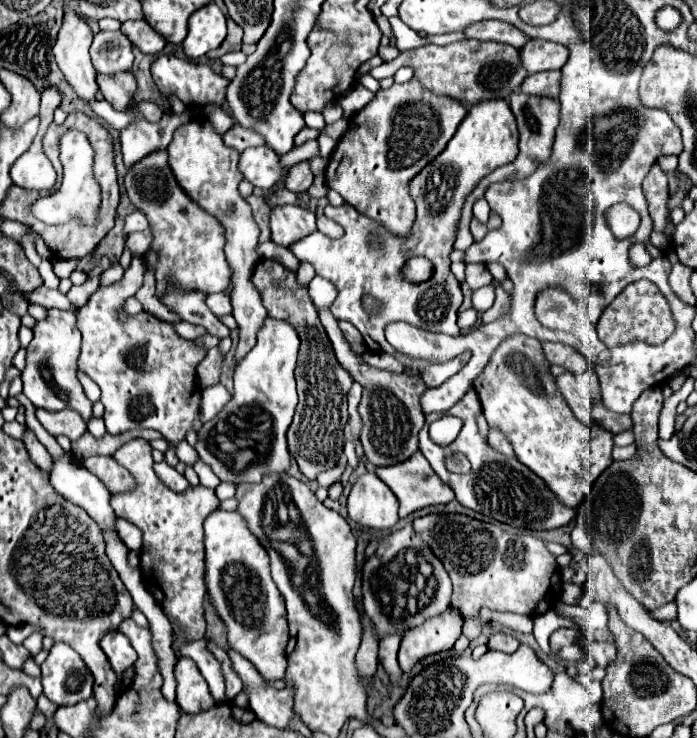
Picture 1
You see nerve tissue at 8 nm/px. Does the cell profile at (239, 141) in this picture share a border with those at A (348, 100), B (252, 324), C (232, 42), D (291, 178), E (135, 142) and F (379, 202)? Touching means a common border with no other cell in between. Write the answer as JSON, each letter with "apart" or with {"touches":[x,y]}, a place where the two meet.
{"A":"apart","B":{"touches":[228,145]},"C":"apart","D":"apart","E":"apart","F":"apart"}

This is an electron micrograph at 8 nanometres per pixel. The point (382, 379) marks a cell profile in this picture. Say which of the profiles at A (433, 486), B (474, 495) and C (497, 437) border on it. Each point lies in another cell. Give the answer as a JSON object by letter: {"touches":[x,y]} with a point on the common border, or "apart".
{"A":{"touches":[397,463]},"B":{"touches":[419,432]},"C":"apart"}

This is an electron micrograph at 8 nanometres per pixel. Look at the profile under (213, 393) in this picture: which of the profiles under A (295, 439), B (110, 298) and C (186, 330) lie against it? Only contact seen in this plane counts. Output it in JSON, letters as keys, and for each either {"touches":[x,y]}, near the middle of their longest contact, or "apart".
{"A":"apart","B":{"touches":[199,406]},"C":"apart"}

